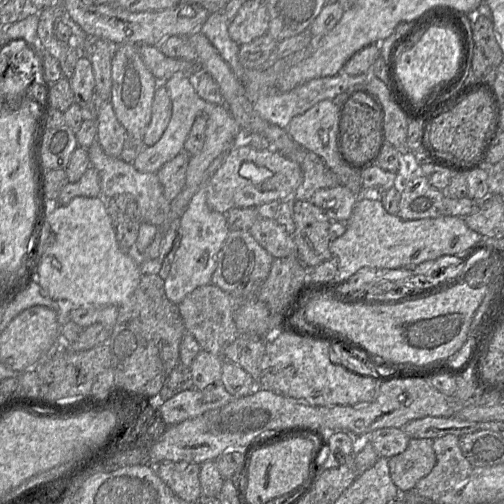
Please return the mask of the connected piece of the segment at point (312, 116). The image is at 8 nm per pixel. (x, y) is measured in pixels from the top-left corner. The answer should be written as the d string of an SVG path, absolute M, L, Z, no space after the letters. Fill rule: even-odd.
M325 99L292 118L286 129L299 146L321 157L341 184L343 174L351 169L343 166L337 156L335 137L338 121L338 103Z

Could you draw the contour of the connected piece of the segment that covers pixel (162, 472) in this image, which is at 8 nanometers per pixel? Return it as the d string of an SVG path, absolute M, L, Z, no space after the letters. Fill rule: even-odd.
M169 461L161 462L155 468L161 480L177 497L187 502L197 501L201 495L200 464Z

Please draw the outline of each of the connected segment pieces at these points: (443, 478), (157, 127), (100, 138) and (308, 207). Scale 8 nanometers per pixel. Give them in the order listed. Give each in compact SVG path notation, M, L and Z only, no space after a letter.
M448 434L434 439L433 450L435 466L414 488L415 493L430 501L436 501L441 495L460 488L474 469L463 455L456 435Z
M163 83L155 90L151 120L142 138L147 147L154 145L162 137L172 116L172 101Z
M110 100L99 101L97 142L103 151L111 157L119 158L126 137L127 132L116 118Z
M293 200L292 214L297 258L312 269L332 257L329 244L330 219L310 200Z

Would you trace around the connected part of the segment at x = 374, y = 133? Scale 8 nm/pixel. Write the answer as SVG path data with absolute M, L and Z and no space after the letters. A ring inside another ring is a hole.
M350 99L340 121L342 150L355 162L368 161L376 153L380 136L373 109L367 104L355 104Z

